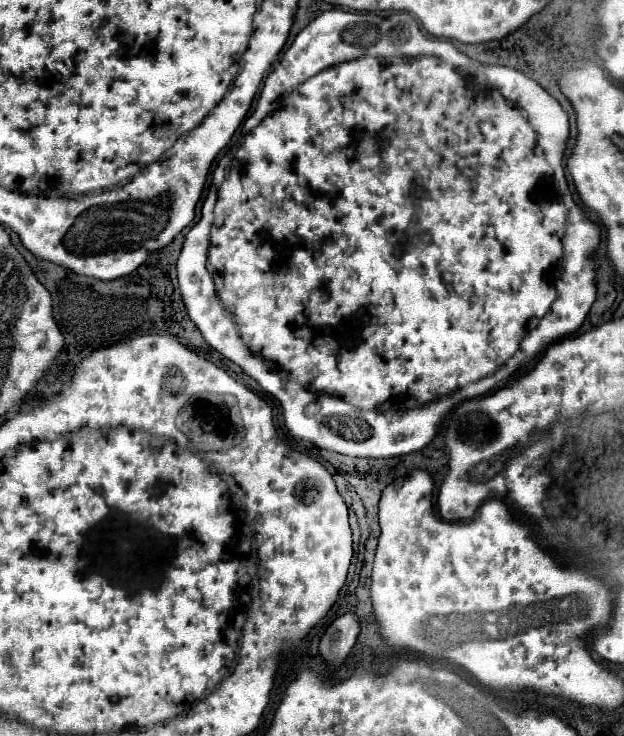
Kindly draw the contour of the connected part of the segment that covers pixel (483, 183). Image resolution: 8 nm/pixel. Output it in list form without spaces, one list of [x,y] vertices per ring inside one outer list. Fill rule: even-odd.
[[[339,8],[327,10],[327,12],[319,14],[313,22],[309,22],[309,24],[297,34],[297,40],[295,40],[295,42],[291,44],[291,48],[283,54],[279,66],[267,76],[267,80],[265,80],[265,84],[263,84],[263,90],[261,90],[261,94],[259,94],[255,112],[245,120],[242,126],[242,133],[244,135],[249,131],[251,132],[245,136],[245,142],[243,142],[243,144],[239,146],[239,150],[235,152],[235,158],[233,158],[233,162],[231,162],[231,168],[227,170],[225,182],[223,182],[221,188],[219,188],[219,198],[217,198],[217,184],[211,184],[207,198],[205,198],[205,202],[203,202],[203,208],[201,208],[201,220],[199,220],[199,222],[187,232],[187,236],[185,236],[185,244],[183,244],[181,256],[179,256],[179,260],[177,260],[177,280],[179,280],[179,288],[181,288],[181,294],[183,294],[183,302],[185,302],[185,306],[187,306],[187,312],[189,312],[189,316],[191,316],[191,320],[195,322],[195,326],[201,330],[203,338],[205,338],[219,354],[223,354],[225,358],[229,358],[231,362],[235,362],[237,366],[241,366],[245,374],[249,374],[251,378],[255,378],[255,380],[259,382],[259,386],[261,386],[265,392],[273,394],[273,396],[281,402],[285,426],[289,428],[289,434],[291,434],[293,438],[309,440],[309,442],[313,442],[313,444],[319,446],[319,448],[325,448],[325,450],[331,450],[331,452],[337,452],[337,454],[345,454],[345,456],[359,456],[359,458],[393,458],[393,456],[403,456],[403,454],[409,454],[409,452],[417,452],[417,450],[425,448],[425,446],[435,438],[437,426],[439,426],[441,418],[443,418],[457,402],[463,402],[463,400],[469,400],[469,398],[483,396],[483,394],[491,392],[499,382],[507,380],[511,374],[515,374],[523,366],[529,364],[533,358],[535,358],[543,348],[547,348],[551,342],[555,342],[555,340],[559,340],[559,338],[565,338],[565,336],[571,336],[571,334],[583,324],[583,320],[585,320],[585,316],[587,316],[591,304],[595,302],[595,264],[593,264],[593,260],[591,260],[591,254],[593,254],[593,250],[599,246],[601,232],[599,232],[597,224],[591,222],[591,220],[585,216],[585,212],[573,202],[571,192],[569,192],[569,186],[567,186],[567,180],[565,180],[565,172],[563,172],[563,150],[565,150],[565,142],[568,141],[568,147],[564,152],[566,165],[569,156],[571,156],[571,152],[573,152],[573,148],[569,148],[569,143],[571,142],[570,138],[572,137],[571,134],[569,135],[569,127],[573,127],[573,125],[569,125],[569,116],[567,112],[565,112],[565,110],[561,108],[561,104],[559,104],[547,90],[543,90],[535,80],[527,78],[525,74],[521,74],[521,72],[517,72],[517,70],[513,70],[513,68],[505,68],[505,66],[481,66],[481,64],[473,62],[471,58],[467,58],[465,54],[461,54],[451,42],[425,36],[425,34],[421,32],[419,24],[417,24],[407,12],[397,12],[397,14],[391,14],[391,16],[387,16],[387,18],[381,18],[381,16],[371,14],[371,12],[347,12],[347,10],[339,10]],[[389,56],[419,56],[419,58],[399,58],[399,60],[385,62],[385,64],[377,60],[377,58],[389,58]],[[445,63],[451,64],[451,66],[455,66],[455,68],[459,68],[459,70],[465,68],[465,70],[469,70],[469,72],[481,72],[481,76],[487,80],[487,84],[491,84],[493,88],[497,88],[507,100],[511,100],[517,108],[521,108],[521,110],[527,114],[527,120],[529,120],[529,124],[535,128],[537,134],[535,134],[533,128],[527,124],[527,120],[491,120],[491,108],[487,106],[487,102],[477,102],[475,96],[469,92],[473,86],[467,84],[467,88],[465,88],[465,82],[463,82],[463,78],[459,76],[459,72],[453,70],[451,66],[447,66]],[[551,168],[555,168],[555,184],[559,184],[559,192],[563,192],[563,202],[555,202],[555,194],[553,194],[553,186],[551,186],[551,176],[553,176],[553,170],[551,170]],[[561,238],[563,238],[565,266],[563,266],[563,274],[561,274],[561,278],[559,278],[559,282],[557,282],[557,300],[555,300],[555,280],[557,280],[559,264],[561,264]],[[215,288],[217,288],[217,294],[219,294],[223,306],[227,308],[227,312],[233,314],[233,320],[235,320],[235,322],[227,316],[227,312],[223,312],[223,306],[219,304],[219,298],[217,298],[217,294],[215,294]],[[263,360],[269,362],[269,366],[271,366],[273,370],[281,370],[281,372],[289,374],[295,382],[293,382],[291,378],[279,376],[279,374],[275,374],[273,370],[269,370],[267,364],[265,364]],[[387,400],[405,402],[405,404],[409,404],[409,406],[411,406],[411,404],[423,404],[423,406],[411,408],[411,410],[403,410],[403,412],[401,412],[401,410],[393,410],[393,412],[375,412],[375,410],[373,410],[373,408],[385,404]]]

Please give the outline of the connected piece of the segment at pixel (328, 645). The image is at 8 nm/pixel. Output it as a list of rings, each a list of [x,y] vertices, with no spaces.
[[[347,612],[337,620],[333,620],[333,624],[329,624],[327,632],[321,638],[319,650],[331,668],[337,668],[347,658],[347,654],[355,646],[357,634],[359,634],[359,620],[353,612]]]

